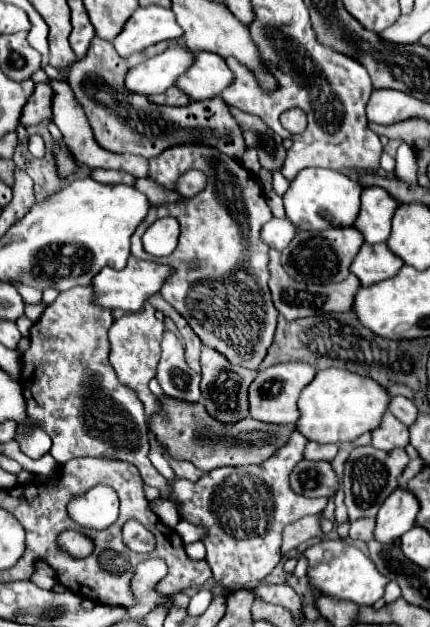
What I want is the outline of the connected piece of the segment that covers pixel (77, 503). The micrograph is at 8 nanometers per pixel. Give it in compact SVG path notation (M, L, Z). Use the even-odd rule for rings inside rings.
M93 486L87 492L73 496L67 504L69 516L83 528L105 530L119 514L119 498L109 486Z

